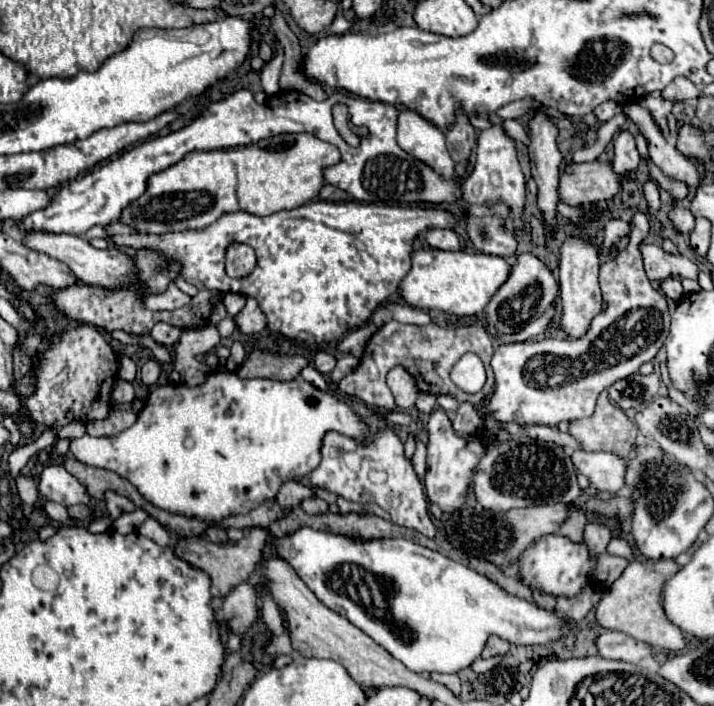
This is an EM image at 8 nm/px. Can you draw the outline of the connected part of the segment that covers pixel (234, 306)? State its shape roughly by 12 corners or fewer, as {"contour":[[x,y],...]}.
{"contour":[[226,293],[224,305],[230,317],[238,315],[246,297]]}

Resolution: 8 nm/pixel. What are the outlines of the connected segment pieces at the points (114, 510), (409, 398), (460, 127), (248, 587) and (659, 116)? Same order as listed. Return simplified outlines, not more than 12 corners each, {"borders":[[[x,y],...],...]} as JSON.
{"borders":[[[106,491],[110,519],[136,509],[128,497]],[[402,367],[388,371],[388,387],[402,411],[414,407],[416,383]],[[456,111],[446,131],[450,157],[466,161],[476,145],[476,129]],[[240,583],[228,593],[216,619],[234,633],[258,617],[258,591]],[[652,97],[646,109],[652,111],[656,123],[668,135],[666,115],[676,101]]]}

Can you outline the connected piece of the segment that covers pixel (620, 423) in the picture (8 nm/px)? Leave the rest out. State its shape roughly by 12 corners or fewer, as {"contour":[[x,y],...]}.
{"contour":[[600,393],[592,417],[570,421],[586,451],[630,455],[632,419]]}

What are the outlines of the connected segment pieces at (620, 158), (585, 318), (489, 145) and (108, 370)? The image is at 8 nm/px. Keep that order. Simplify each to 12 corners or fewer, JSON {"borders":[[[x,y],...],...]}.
{"borders":[[[634,135],[614,137],[616,173],[634,173],[640,165]],[[578,237],[560,249],[560,331],[580,339],[600,313],[600,253]],[[502,123],[480,133],[466,203],[510,207],[522,233],[526,179]],[[90,325],[40,353],[32,419],[58,429],[104,419],[118,375]]]}

